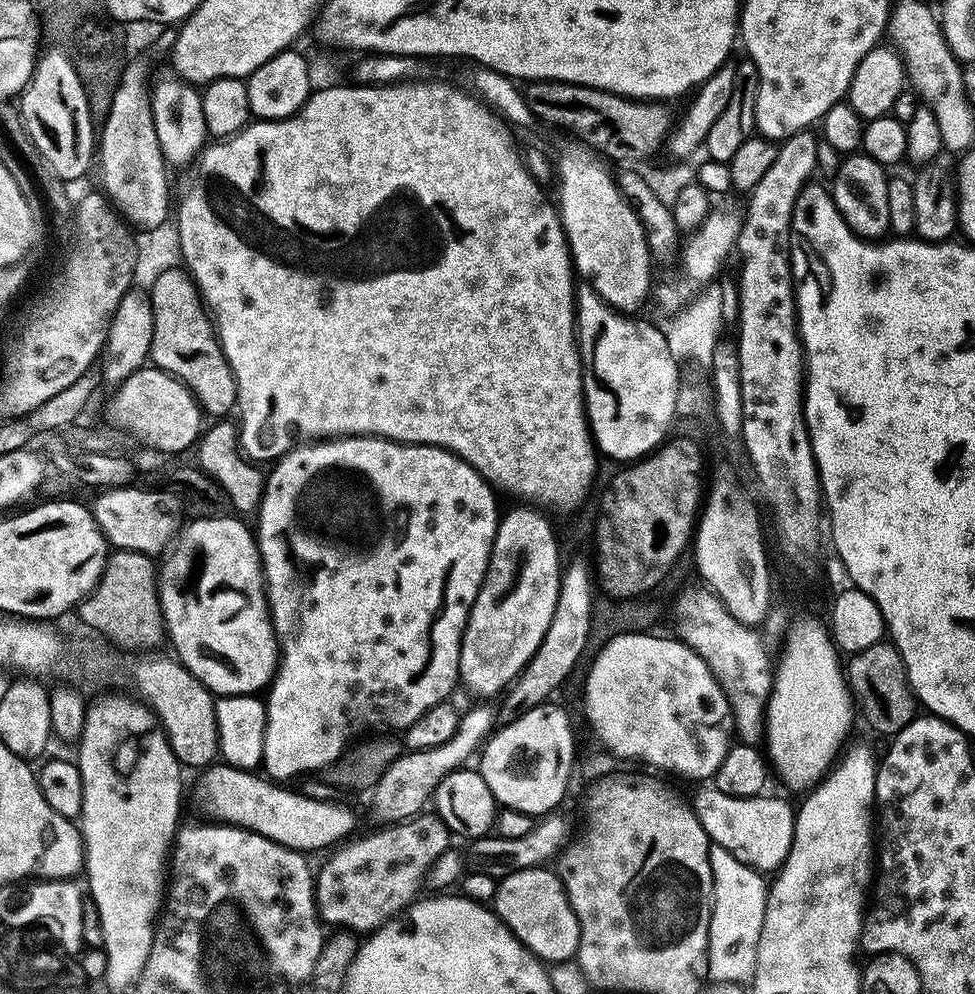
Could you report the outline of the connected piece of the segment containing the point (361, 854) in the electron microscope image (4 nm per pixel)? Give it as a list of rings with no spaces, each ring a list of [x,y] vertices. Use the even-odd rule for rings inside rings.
[[[402,822],[383,830],[385,832],[366,836],[362,840],[353,839],[337,847],[327,857],[328,865],[321,872],[319,869],[316,906],[321,921],[329,929],[332,927],[352,934],[371,934],[417,903],[421,895],[420,887],[421,890],[425,887],[432,869],[428,865],[428,858],[418,858],[420,832],[418,828],[406,828]]]

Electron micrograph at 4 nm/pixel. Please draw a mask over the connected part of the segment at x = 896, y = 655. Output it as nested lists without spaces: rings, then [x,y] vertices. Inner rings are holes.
[[[883,642],[860,655],[855,655],[846,664],[848,687],[858,705],[859,711],[868,719],[868,724],[876,732],[887,738],[895,737],[906,726],[918,718],[918,701],[908,680],[908,668],[895,644]]]

